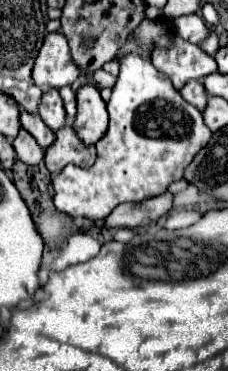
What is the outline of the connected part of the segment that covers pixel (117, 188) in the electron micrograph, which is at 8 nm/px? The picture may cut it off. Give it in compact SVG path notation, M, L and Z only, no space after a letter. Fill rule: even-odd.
M134 53L120 59L120 75L108 101L110 127L106 135L96 143L98 157L94 165L86 169L66 165L60 175L52 177L54 205L58 211L64 211L72 217L88 217L102 221L120 203L140 203L144 199L162 195L170 183L182 179L184 167L210 141L212 131L206 127L202 113L194 105L184 101L184 97L174 89L168 77L150 63L150 59L142 59Z

